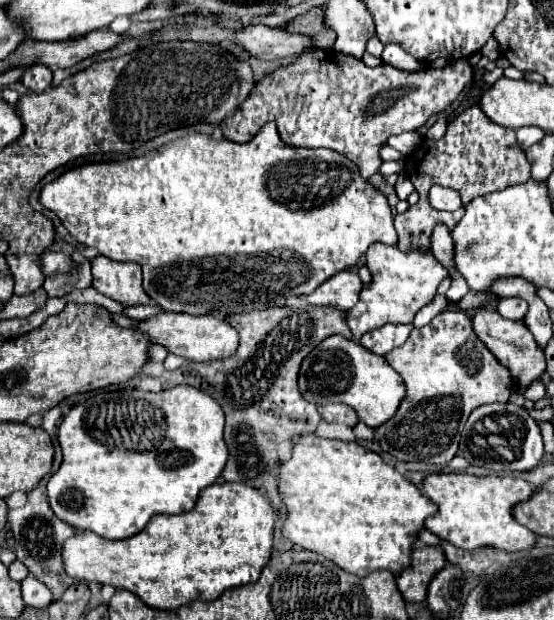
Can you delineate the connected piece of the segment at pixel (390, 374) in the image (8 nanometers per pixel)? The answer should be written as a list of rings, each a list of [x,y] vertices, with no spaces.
[[[332,335],[324,339],[304,359],[300,367],[298,385],[302,395],[314,405],[326,405],[326,403],[350,405],[358,413],[358,419],[374,429],[396,415],[398,403],[406,395],[406,383],[386,363],[382,355],[374,355],[366,351],[360,343],[344,339],[342,335]]]

